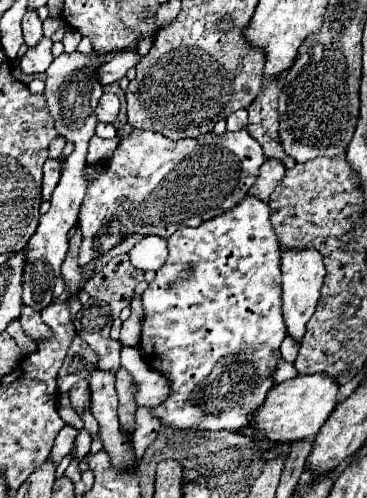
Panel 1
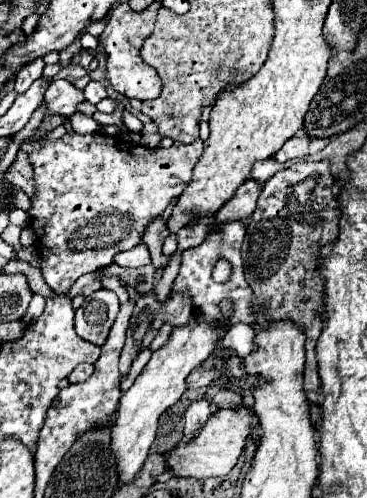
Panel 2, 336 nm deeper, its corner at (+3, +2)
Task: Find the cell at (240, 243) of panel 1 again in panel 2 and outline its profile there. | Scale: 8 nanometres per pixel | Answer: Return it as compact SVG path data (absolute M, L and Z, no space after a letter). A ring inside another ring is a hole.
M230 221L230 223L216 223L210 227L206 239L192 247L182 251L182 263L180 263L180 273L172 283L170 293L182 293L192 301L194 311L198 311L208 323L220 325L220 323L252 323L254 321L254 309L252 309L252 289L248 287L244 279L244 267L242 267L242 257L240 257L240 245L246 233L246 225L242 221ZM224 257L232 263L232 275L226 283L216 283L212 279L212 269L214 263ZM230 301L232 303L232 315L226 319L220 311L220 303Z

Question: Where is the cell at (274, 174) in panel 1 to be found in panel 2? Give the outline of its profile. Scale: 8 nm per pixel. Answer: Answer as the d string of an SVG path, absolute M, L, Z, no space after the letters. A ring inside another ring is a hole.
M248 179L244 181L234 197L230 201L226 201L218 213L216 213L216 221L224 223L224 221L242 221L242 219L248 219L250 213L256 209L256 199L260 195L260 185L258 181L254 179Z

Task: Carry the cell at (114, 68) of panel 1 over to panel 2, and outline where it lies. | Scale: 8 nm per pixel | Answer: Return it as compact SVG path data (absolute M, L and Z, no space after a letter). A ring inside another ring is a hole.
M58 79L58 81L52 81L44 97L46 97L44 103L48 105L50 113L60 113L70 117L78 111L78 105L84 101L84 91L74 87L70 81Z

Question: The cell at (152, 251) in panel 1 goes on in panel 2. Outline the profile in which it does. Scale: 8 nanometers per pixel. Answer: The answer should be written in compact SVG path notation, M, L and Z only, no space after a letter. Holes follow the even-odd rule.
M144 243L136 245L134 249L128 249L128 251L122 251L114 257L114 263L122 265L122 267L142 267L142 265L148 265L152 259L150 259L150 251Z

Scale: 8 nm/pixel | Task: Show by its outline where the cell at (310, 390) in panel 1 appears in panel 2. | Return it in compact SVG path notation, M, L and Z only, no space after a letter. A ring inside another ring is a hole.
M248 407L220 409L216 415L212 415L206 421L204 429L192 441L180 441L178 447L166 455L168 467L178 477L198 477L198 479L218 477L218 475L230 473L232 467L236 465L240 453L244 451L248 437L254 431L252 415L254 415L252 409L248 409Z

